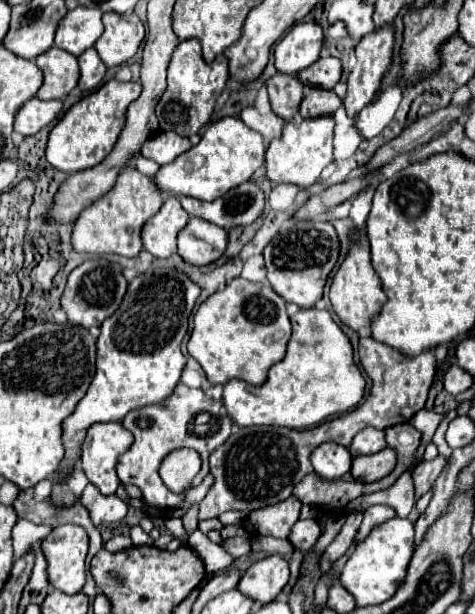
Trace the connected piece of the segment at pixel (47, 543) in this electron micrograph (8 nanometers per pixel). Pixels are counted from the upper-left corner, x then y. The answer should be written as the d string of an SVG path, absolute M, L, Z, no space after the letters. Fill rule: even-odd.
M77 525L55 527L41 543L49 583L63 593L79 593L85 583L89 537Z

